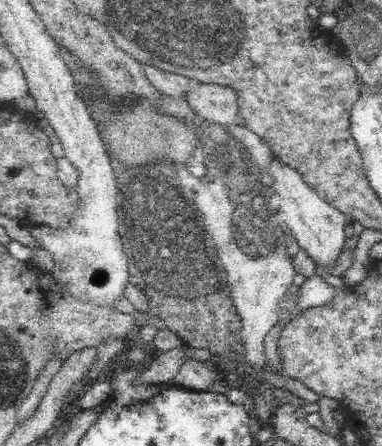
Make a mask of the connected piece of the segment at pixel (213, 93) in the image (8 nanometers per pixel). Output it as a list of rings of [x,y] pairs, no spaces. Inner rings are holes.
[[[195,82],[185,98],[186,103],[190,103],[190,107],[205,122],[222,128],[232,124],[244,125],[238,105],[238,91],[234,87]]]

